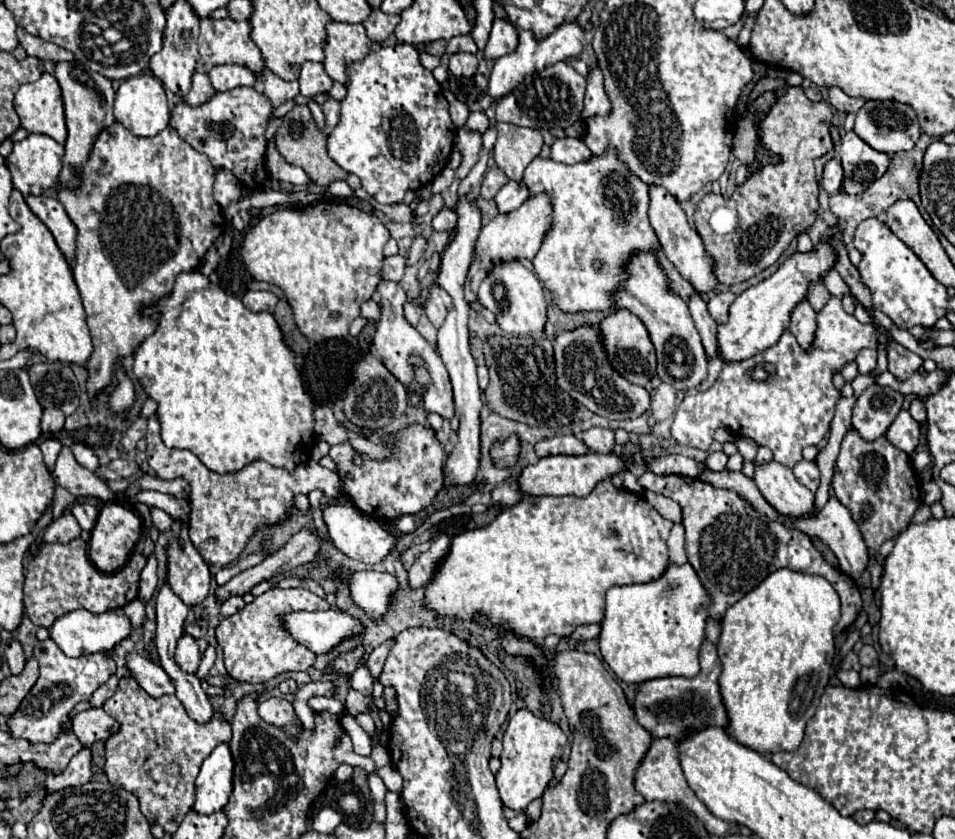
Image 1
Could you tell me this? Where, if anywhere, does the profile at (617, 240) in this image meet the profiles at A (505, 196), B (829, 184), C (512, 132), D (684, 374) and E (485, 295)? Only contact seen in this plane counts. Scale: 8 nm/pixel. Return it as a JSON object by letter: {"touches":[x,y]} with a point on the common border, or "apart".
{"A":{"touches":[525,188]},"B":"apart","C":{"touches":[526,167]},"D":{"touches":[629,273]},"E":{"touches":[538,278]}}

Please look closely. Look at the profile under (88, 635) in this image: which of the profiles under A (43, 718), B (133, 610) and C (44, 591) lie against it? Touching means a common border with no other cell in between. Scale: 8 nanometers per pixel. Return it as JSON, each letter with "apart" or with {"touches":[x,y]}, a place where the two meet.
{"A":{"touches":[72,656]},"B":{"touches":[128,618]},"C":{"touches":[85,610]}}

